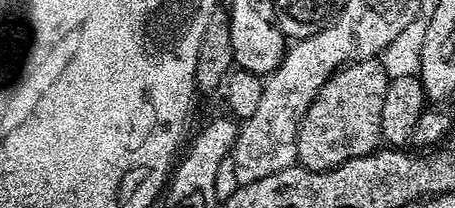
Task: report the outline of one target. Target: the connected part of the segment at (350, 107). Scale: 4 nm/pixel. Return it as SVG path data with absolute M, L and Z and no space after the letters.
M378 58L343 66L320 88L298 129L297 165L306 170L331 170L348 160L363 158L382 142L380 112L390 78Z

